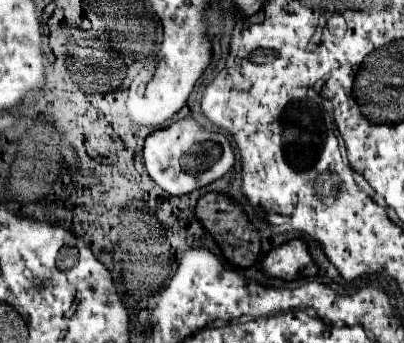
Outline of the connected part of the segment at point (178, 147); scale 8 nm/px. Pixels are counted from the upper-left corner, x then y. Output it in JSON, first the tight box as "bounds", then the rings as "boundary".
{"bounds":[143,117,235,195],"boundary":[[[185,117],[147,135],[143,161],[149,177],[169,195],[187,195],[223,177],[235,165],[235,153],[229,133],[221,129],[207,131],[193,117]]]}

